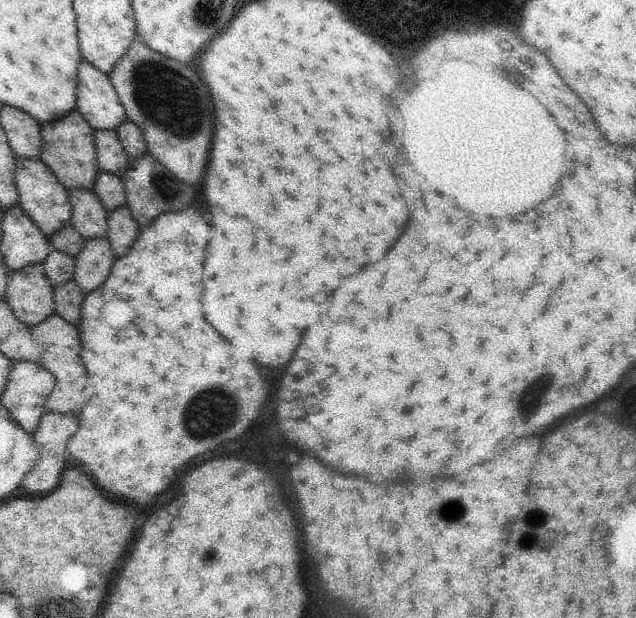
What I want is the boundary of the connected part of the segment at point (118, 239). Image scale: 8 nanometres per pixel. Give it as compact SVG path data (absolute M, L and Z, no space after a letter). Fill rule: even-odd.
M127 205L107 213L106 237L108 237L117 258L122 258L138 238L139 226L132 218L132 213Z

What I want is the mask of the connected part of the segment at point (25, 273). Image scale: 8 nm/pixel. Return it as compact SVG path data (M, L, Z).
M32 264L10 272L10 280L5 292L5 300L10 305L12 312L22 324L29 328L38 326L44 322L50 314L54 314L53 286L50 284L48 277L45 275L43 264Z

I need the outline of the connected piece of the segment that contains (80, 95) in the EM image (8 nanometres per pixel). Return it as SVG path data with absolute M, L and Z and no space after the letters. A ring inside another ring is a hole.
M85 59L78 70L76 110L94 130L116 131L128 119L110 77Z

